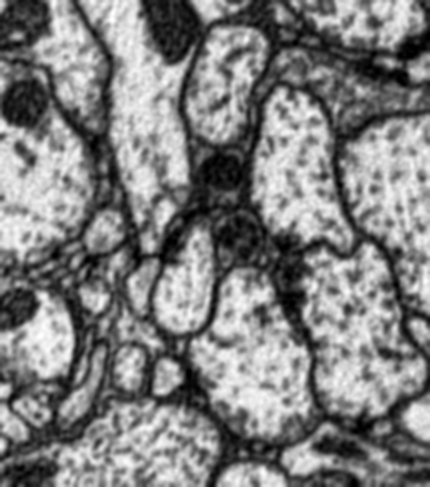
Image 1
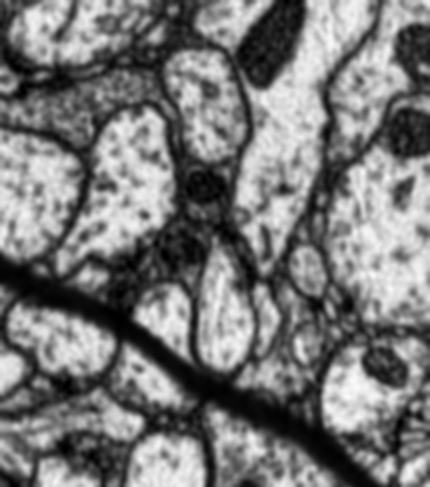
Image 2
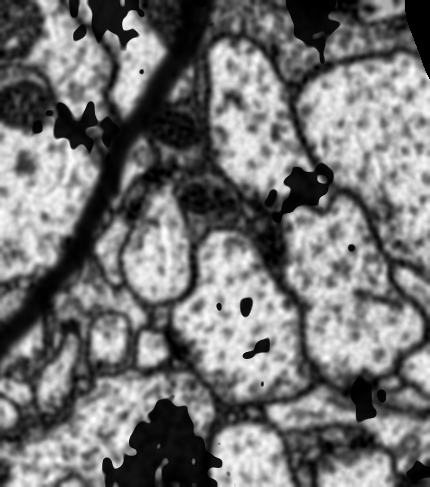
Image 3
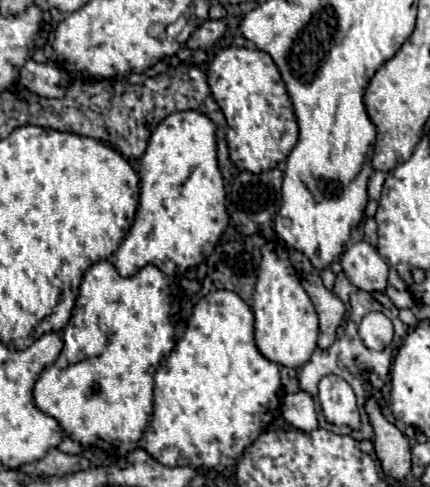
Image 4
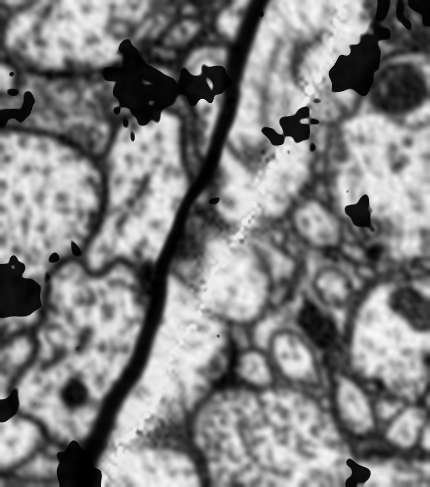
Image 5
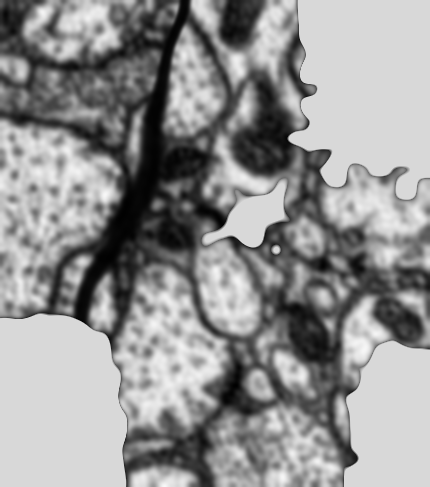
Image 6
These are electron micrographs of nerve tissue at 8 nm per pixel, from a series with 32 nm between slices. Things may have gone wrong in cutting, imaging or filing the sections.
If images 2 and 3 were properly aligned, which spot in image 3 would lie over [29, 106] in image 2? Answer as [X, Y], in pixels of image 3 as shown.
[344, 34]

